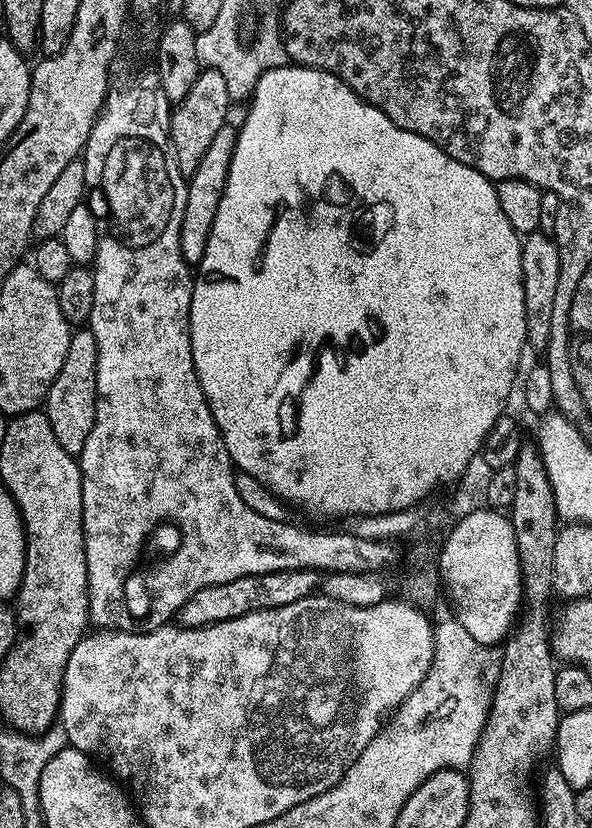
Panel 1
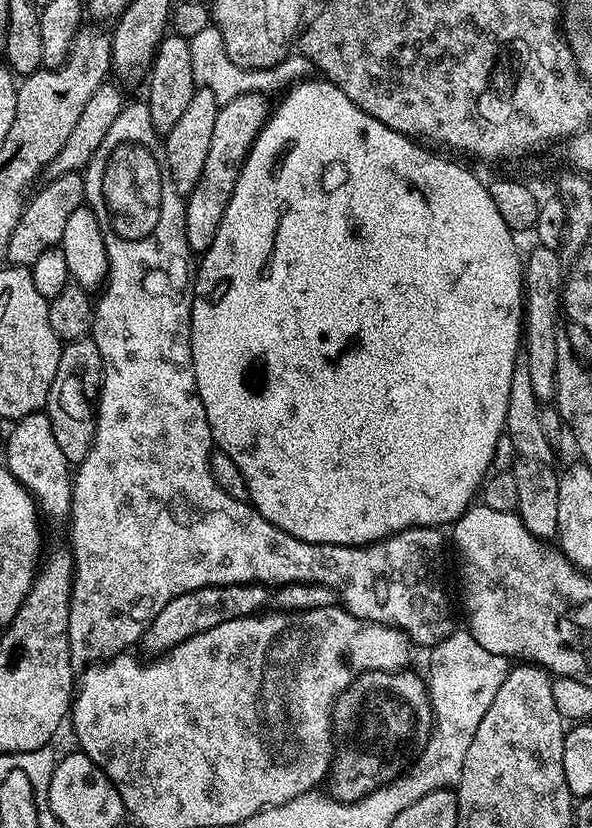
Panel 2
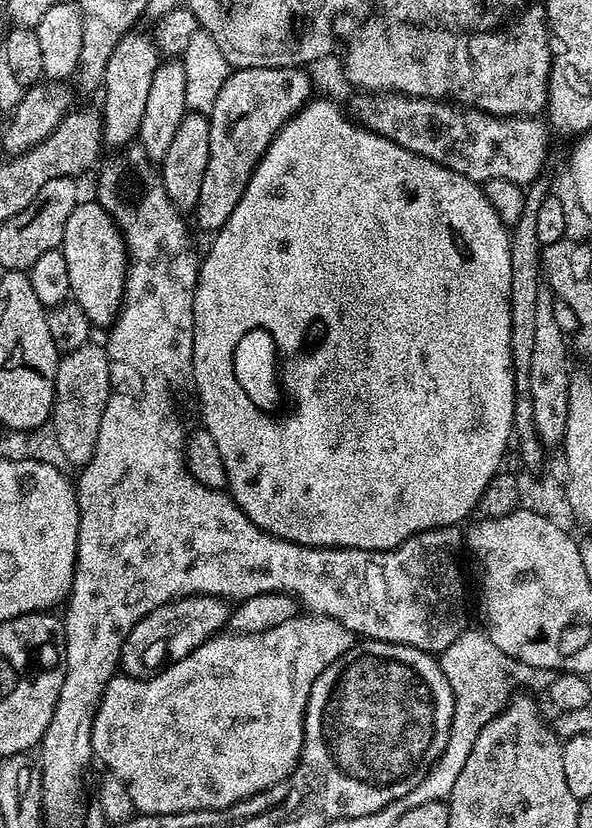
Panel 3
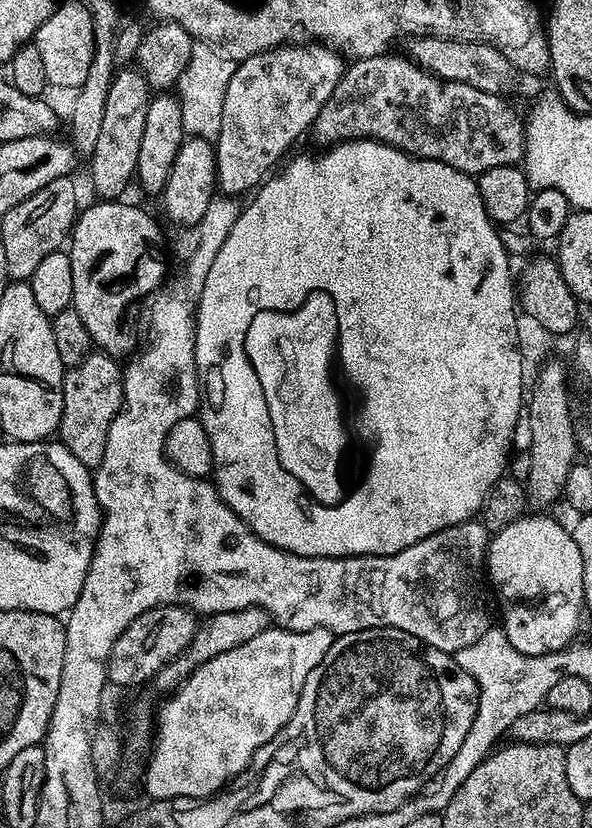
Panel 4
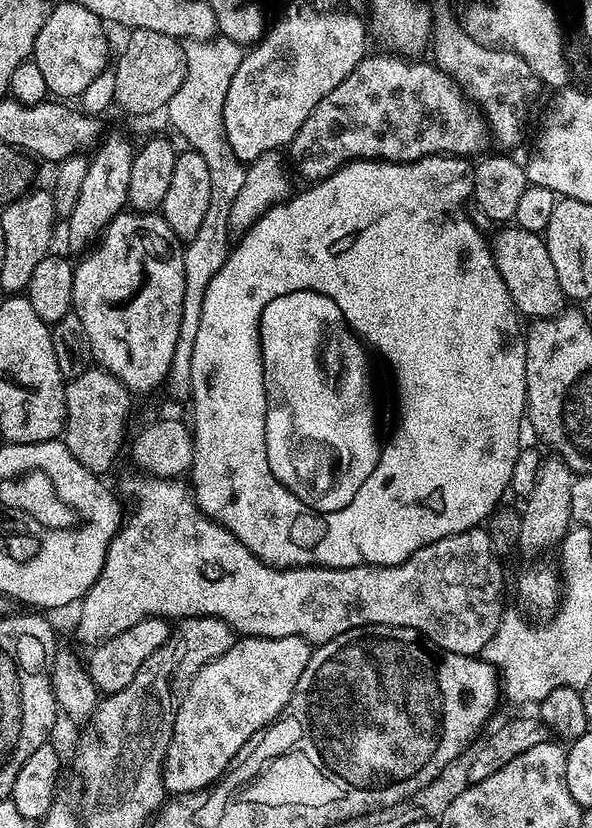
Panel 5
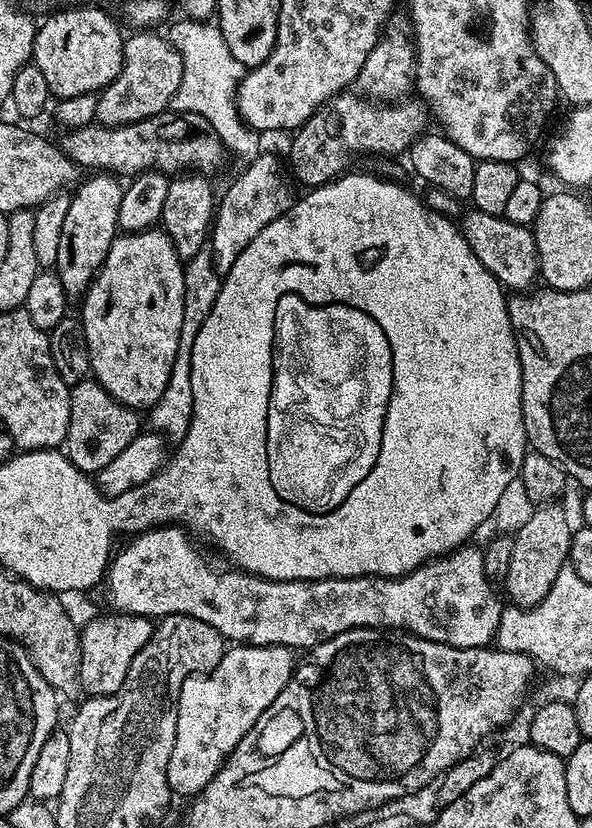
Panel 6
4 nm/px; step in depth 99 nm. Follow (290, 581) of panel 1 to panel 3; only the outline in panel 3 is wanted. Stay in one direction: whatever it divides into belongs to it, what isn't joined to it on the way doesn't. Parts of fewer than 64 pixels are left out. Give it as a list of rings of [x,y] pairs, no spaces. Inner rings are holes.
[[[184,596],[150,610],[130,630],[120,651],[119,671],[126,676],[147,678],[165,666],[186,658],[196,647],[223,633],[228,625],[230,604],[218,596]]]

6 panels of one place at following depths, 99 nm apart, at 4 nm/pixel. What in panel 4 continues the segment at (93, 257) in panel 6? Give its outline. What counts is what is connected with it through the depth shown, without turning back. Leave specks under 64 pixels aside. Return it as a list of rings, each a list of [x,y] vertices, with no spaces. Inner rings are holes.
[[[120,70],[113,75],[112,85],[110,86],[110,90],[106,94],[106,107],[104,116],[102,117],[102,130],[99,132],[98,142],[94,145],[94,150],[90,157],[90,164],[92,164],[92,188],[97,192],[97,197],[103,198],[108,202],[116,202],[121,199],[120,196],[124,191],[128,188],[128,183],[131,185],[133,183],[134,177],[136,175],[136,167],[138,166],[138,150],[140,149],[140,145],[142,143],[142,130],[146,127],[146,110],[148,109],[148,101],[150,99],[150,89],[148,87],[148,83],[144,81],[143,76],[140,75],[139,71],[132,70],[132,72],[124,72],[128,70]]]

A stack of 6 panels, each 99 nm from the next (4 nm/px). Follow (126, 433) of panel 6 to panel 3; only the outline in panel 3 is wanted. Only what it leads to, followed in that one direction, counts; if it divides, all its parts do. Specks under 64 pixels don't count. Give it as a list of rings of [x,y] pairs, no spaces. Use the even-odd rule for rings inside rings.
[[[89,342],[86,346],[78,346],[78,350],[63,353],[56,371],[56,400],[52,404],[50,429],[56,435],[56,444],[61,454],[77,466],[89,464],[94,458],[94,450],[98,446],[98,430],[102,430],[102,414],[106,410],[106,402],[112,396],[112,363],[108,361],[108,349],[103,343],[96,343]]]

